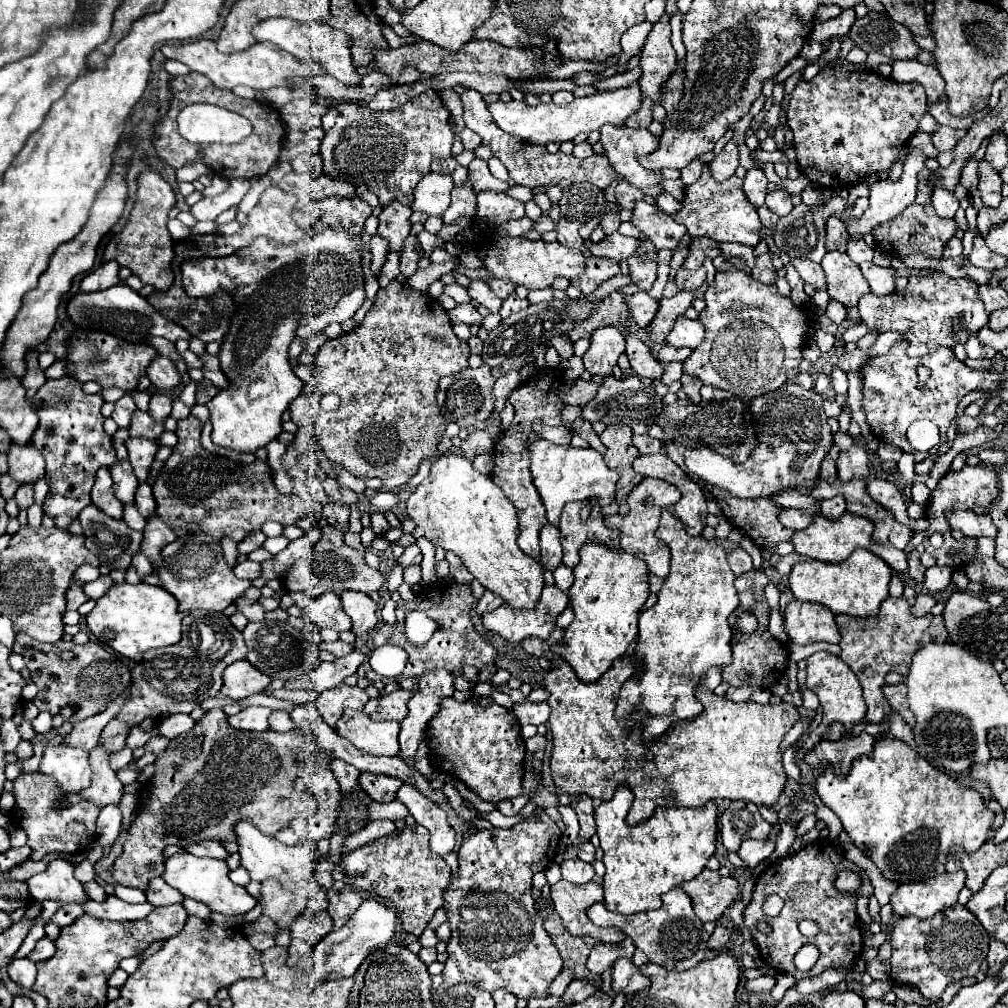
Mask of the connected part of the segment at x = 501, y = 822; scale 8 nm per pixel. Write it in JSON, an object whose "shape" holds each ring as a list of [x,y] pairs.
{"shape":[[[493,810],[493,812],[489,812],[489,814],[483,814],[483,818],[487,818],[495,828],[513,826],[513,824],[525,820],[525,816],[513,816],[513,818],[509,818],[509,816],[505,816],[505,814],[499,814],[499,810]]]}

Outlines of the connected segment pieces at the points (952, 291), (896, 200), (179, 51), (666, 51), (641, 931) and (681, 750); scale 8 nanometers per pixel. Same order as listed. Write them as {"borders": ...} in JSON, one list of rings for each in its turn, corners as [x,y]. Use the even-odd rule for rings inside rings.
{"borders":[[[[935,272],[929,278],[911,278],[903,292],[887,296],[865,294],[859,298],[859,316],[869,330],[895,330],[909,340],[909,356],[925,356],[937,348],[953,348],[957,342],[965,344],[971,334],[987,326],[989,314],[983,310],[983,302],[977,296],[977,282],[971,278],[949,278],[943,272]]],[[[911,148],[907,158],[905,158],[905,168],[903,168],[903,174],[899,180],[875,180],[873,184],[869,184],[869,208],[865,210],[865,214],[859,218],[859,220],[847,220],[847,232],[849,236],[857,238],[857,236],[865,236],[869,234],[877,224],[881,222],[887,222],[891,218],[895,218],[897,214],[901,214],[913,200],[915,200],[915,194],[917,194],[917,174],[925,168],[925,160],[927,156],[919,150],[919,148]]],[[[201,38],[201,40],[195,40],[195,42],[187,42],[187,44],[177,44],[177,46],[165,44],[165,46],[161,46],[161,52],[163,52],[165,58],[183,62],[193,72],[207,76],[213,86],[225,88],[225,90],[233,90],[237,86],[249,86],[253,90],[267,90],[267,88],[273,88],[273,86],[291,86],[289,78],[295,78],[295,76],[311,78],[311,76],[323,74],[319,64],[295,62],[295,58],[291,58],[291,54],[287,54],[285,50],[275,46],[273,42],[257,42],[257,44],[241,50],[241,52],[223,54],[215,48],[213,40]]],[[[665,12],[659,22],[653,24],[651,34],[647,36],[647,42],[641,50],[641,68],[643,76],[639,80],[641,92],[649,96],[655,102],[661,102],[659,90],[663,82],[667,80],[667,74],[671,74],[671,68],[675,68],[675,50],[671,46],[671,26],[669,26],[669,14]]],[[[673,888],[661,896],[663,906],[655,912],[639,912],[633,916],[621,916],[617,912],[609,912],[603,902],[593,904],[587,908],[587,916],[597,926],[617,926],[625,934],[629,934],[635,940],[635,946],[643,950],[651,962],[657,966],[663,966],[667,970],[689,970],[695,964],[699,964],[703,958],[707,958],[707,940],[709,934],[705,932],[699,918],[695,918],[691,898],[683,892],[683,888]]],[[[625,654],[625,656],[617,658],[617,660],[613,662],[613,666],[611,666],[597,682],[589,682],[589,684],[581,682],[581,680],[575,676],[575,672],[573,672],[573,668],[569,666],[569,662],[565,662],[565,660],[559,660],[557,664],[551,666],[551,670],[545,672],[545,676],[543,676],[543,688],[549,692],[549,698],[547,698],[547,704],[551,706],[549,726],[551,726],[551,734],[553,734],[551,772],[553,772],[555,784],[557,784],[563,792],[567,792],[567,794],[571,794],[571,796],[583,792],[583,794],[587,794],[587,796],[591,796],[591,798],[597,798],[597,800],[611,800],[613,790],[617,788],[617,784],[623,784],[623,782],[625,782],[634,794],[633,804],[626,818],[627,824],[639,824],[639,822],[651,818],[651,814],[655,812],[655,808],[663,808],[663,806],[665,806],[665,808],[683,808],[683,806],[685,806],[685,808],[699,808],[699,806],[705,806],[709,800],[723,800],[723,798],[727,798],[727,800],[749,800],[749,802],[753,802],[753,804],[765,804],[765,806],[773,806],[773,804],[777,802],[777,798],[779,798],[779,794],[783,792],[783,786],[785,786],[785,782],[787,782],[787,774],[785,774],[785,770],[783,770],[783,766],[781,766],[779,744],[781,744],[783,736],[787,734],[787,730],[801,718],[799,712],[797,712],[797,708],[795,708],[793,704],[785,704],[785,702],[779,702],[779,704],[757,704],[757,702],[751,702],[751,700],[749,700],[749,702],[731,702],[731,700],[727,700],[725,696],[717,696],[717,694],[711,692],[709,688],[699,686],[699,700],[705,704],[703,712],[701,712],[699,716],[695,716],[693,720],[685,720],[684,722],[683,720],[679,720],[679,722],[673,722],[673,724],[667,728],[665,734],[661,734],[659,738],[651,740],[651,754],[643,754],[643,752],[645,752],[645,746],[643,746],[643,736],[641,736],[639,726],[635,726],[631,732],[627,732],[625,726],[615,718],[617,698],[619,698],[621,686],[623,686],[629,678],[635,678],[635,676],[641,674],[641,672],[643,672],[643,658],[641,658],[641,656],[635,656],[635,654]],[[675,726],[681,726],[680,730],[686,731],[676,731],[675,737]]]]}

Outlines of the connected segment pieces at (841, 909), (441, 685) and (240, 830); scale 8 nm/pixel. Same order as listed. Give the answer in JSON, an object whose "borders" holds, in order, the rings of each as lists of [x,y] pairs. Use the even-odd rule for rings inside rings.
{"borders":[[[[817,840],[817,842],[803,846],[799,852],[781,858],[779,864],[773,862],[767,866],[767,870],[755,882],[753,898],[745,908],[745,924],[749,926],[753,940],[757,942],[757,948],[759,948],[759,956],[763,958],[765,964],[769,964],[777,970],[783,970],[795,978],[811,978],[811,976],[821,974],[827,968],[853,966],[859,960],[859,956],[863,954],[863,934],[861,934],[859,916],[855,912],[855,904],[857,904],[859,896],[869,896],[869,894],[873,894],[873,886],[871,886],[867,874],[857,864],[847,860],[845,852],[837,844],[833,844],[831,840]],[[841,870],[853,870],[863,876],[861,878],[863,884],[857,890],[857,894],[841,894],[835,890],[833,882]],[[767,894],[777,894],[785,900],[785,906],[777,918],[769,918],[761,910]],[[805,918],[815,920],[821,926],[821,932],[817,936],[807,938],[799,932],[797,924]],[[759,920],[765,920],[767,924],[771,924],[773,932],[771,934],[759,932],[759,928],[757,928]],[[807,942],[817,944],[821,956],[809,972],[797,972],[797,968],[793,964],[793,956]]],[[[433,670],[419,678],[419,686],[409,700],[407,708],[409,714],[405,720],[401,720],[401,732],[399,732],[399,746],[401,746],[401,758],[411,766],[415,750],[419,742],[423,740],[423,730],[431,716],[439,710],[441,698],[447,698],[455,692],[453,676],[447,670]]],[[[241,820],[235,824],[235,836],[237,836],[237,846],[239,846],[239,856],[241,856],[241,866],[249,870],[251,880],[263,882],[267,878],[279,878],[285,886],[289,886],[291,892],[299,892],[303,898],[307,898],[307,906],[301,914],[315,914],[315,878],[317,852],[315,844],[307,846],[287,846],[281,844],[279,840],[265,836],[251,820]]]]}

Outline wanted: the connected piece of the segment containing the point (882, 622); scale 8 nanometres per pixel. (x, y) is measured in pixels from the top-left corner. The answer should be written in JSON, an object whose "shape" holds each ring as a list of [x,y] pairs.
{"shape":[[[885,598],[881,604],[881,610],[877,616],[871,618],[859,618],[859,616],[847,616],[837,614],[835,616],[839,632],[841,632],[841,654],[839,658],[853,670],[857,680],[863,686],[863,696],[867,702],[867,716],[865,720],[869,724],[879,724],[885,714],[891,712],[889,702],[883,694],[885,676],[889,672],[897,672],[901,676],[907,674],[907,666],[913,658],[913,654],[925,646],[927,642],[947,642],[947,630],[943,626],[941,616],[925,614],[915,616],[911,612],[911,606],[905,598]]]}

